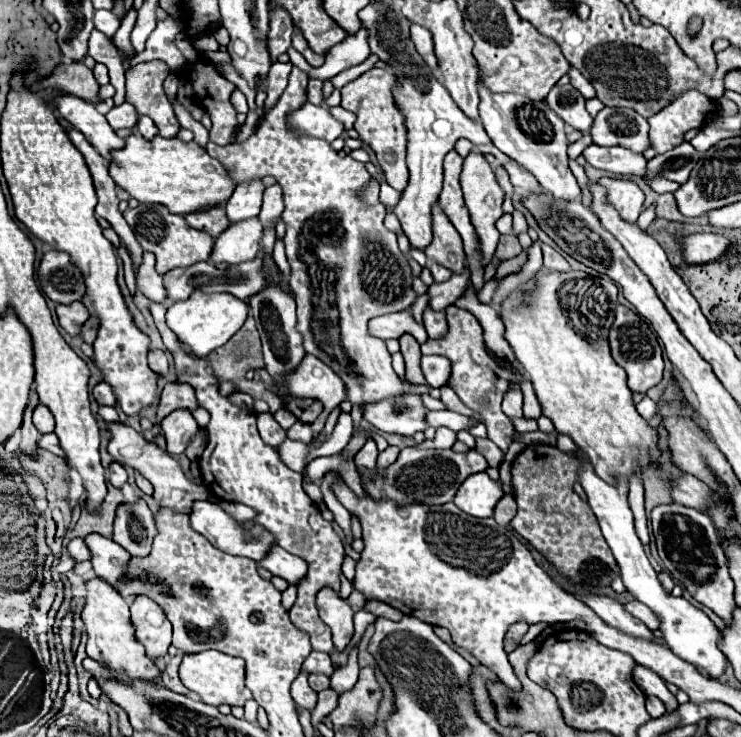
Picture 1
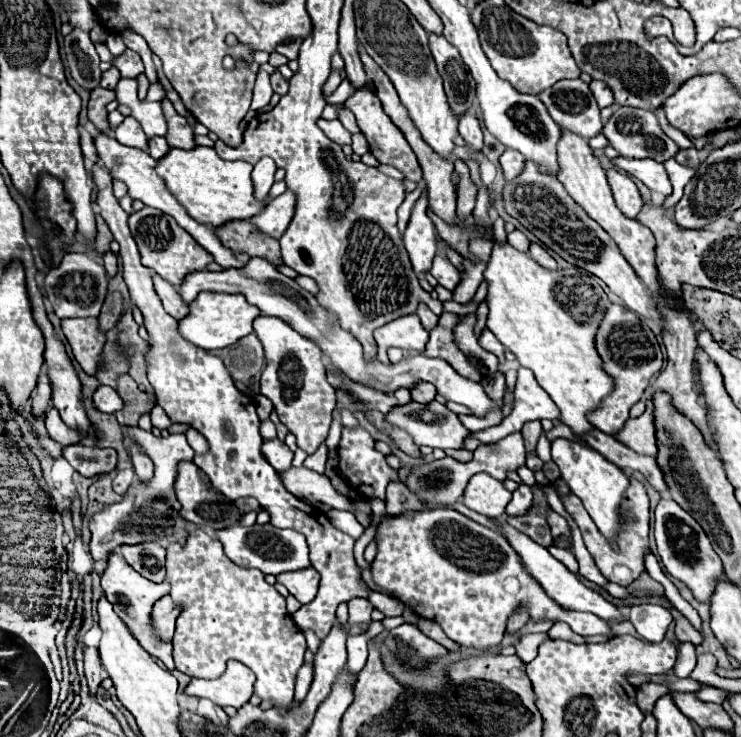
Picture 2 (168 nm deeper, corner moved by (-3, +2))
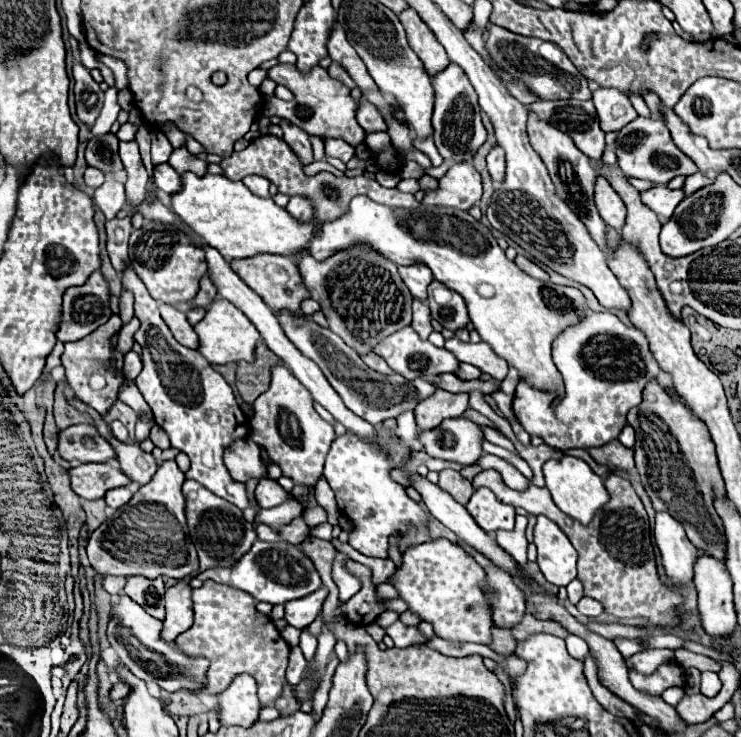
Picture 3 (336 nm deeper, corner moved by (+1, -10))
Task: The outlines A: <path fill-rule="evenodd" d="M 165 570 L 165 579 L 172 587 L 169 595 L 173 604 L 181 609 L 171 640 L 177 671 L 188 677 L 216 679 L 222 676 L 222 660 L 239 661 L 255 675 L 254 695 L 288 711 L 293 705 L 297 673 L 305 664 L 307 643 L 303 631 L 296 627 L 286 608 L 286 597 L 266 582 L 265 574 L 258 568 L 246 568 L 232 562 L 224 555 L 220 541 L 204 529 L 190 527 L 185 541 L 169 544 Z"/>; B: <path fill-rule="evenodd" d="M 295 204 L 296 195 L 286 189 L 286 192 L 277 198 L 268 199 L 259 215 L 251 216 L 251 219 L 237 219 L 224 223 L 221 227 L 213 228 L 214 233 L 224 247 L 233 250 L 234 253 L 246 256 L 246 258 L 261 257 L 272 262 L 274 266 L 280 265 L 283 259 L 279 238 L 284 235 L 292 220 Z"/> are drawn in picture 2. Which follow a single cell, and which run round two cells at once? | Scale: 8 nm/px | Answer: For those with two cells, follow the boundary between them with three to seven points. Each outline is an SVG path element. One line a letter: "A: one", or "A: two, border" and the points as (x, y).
A: one
B: two, border (249, 219), (261, 232), (278, 239)

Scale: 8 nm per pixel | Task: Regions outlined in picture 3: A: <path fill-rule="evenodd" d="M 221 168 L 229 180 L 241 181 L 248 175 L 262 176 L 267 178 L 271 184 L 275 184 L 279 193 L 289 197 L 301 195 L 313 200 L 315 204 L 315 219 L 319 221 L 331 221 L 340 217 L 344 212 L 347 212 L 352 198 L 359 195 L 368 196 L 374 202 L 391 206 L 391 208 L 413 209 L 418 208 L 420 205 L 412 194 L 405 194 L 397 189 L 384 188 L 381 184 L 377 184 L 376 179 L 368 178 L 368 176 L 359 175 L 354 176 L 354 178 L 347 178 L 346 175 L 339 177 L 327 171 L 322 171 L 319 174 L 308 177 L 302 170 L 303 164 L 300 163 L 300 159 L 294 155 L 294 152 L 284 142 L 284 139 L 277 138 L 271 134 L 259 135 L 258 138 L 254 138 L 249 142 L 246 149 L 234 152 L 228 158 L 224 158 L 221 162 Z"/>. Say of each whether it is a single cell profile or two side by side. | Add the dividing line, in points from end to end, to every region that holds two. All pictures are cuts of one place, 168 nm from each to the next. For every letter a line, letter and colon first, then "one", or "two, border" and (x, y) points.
A: one

